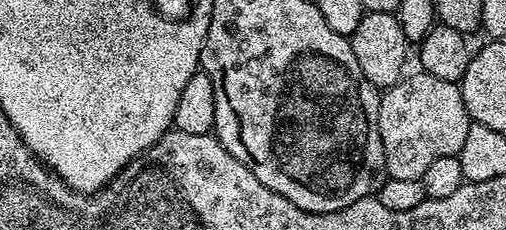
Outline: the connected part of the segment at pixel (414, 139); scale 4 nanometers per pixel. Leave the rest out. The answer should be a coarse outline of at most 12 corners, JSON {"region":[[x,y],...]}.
{"region":[[418,74],[382,92],[393,179],[458,155],[472,124],[459,83]]}

